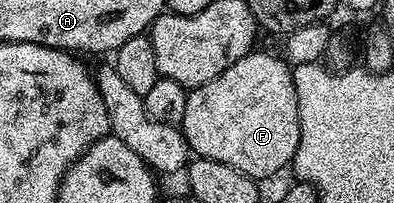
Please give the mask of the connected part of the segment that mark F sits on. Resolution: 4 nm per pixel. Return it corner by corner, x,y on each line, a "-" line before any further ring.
253,49
251,54
242,56
242,60
234,60
234,64
214,76
214,80
191,87
182,123
184,138
193,155
218,160
218,164
230,164
230,168
257,180
268,178
279,170
287,171
298,152
300,139
298,92
292,79
293,67
279,53
267,54
260,49

